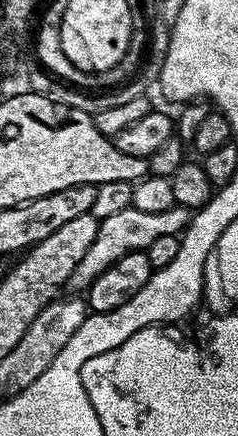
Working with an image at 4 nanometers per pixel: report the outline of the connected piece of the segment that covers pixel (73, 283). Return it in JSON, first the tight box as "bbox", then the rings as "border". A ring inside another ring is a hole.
{"bbox":[68,206,190,293],"border":[[[130,206],[111,214],[110,217],[103,218],[97,225],[95,242],[91,242],[91,247],[87,249],[87,254],[83,254],[79,266],[75,266],[75,274],[71,274],[68,287],[74,293],[84,293],[91,286],[91,282],[95,282],[95,278],[99,278],[99,274],[103,274],[107,266],[119,262],[119,258],[149,248],[151,242],[163,238],[163,234],[181,236],[189,224],[190,215],[190,209],[180,206],[171,207],[159,214],[147,214],[147,210],[139,210]]]}

